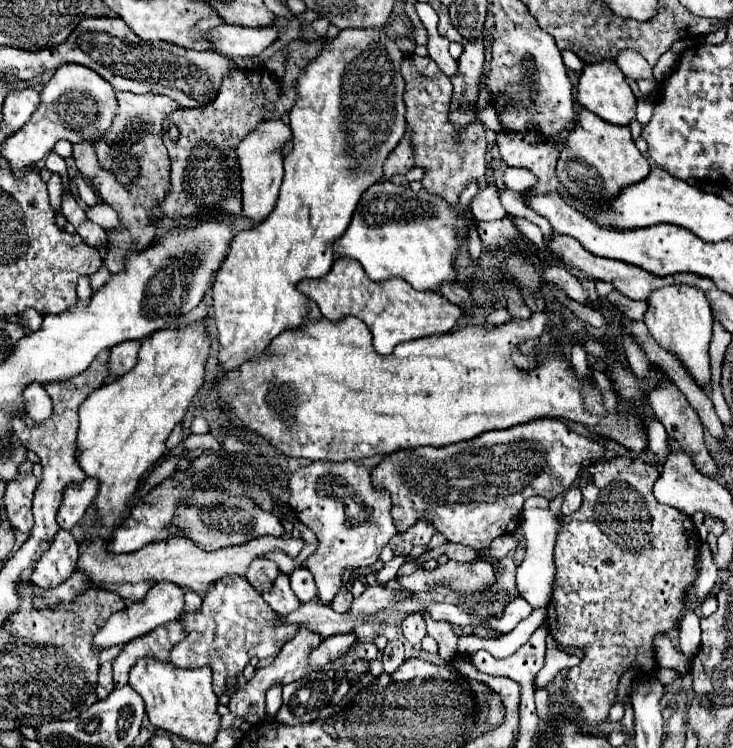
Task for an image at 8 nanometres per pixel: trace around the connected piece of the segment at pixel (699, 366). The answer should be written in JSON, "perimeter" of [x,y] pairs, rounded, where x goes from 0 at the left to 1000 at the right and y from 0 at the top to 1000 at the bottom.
{"perimeter":[[[910,382],[910,385],[894,388],[885,396],[883,406],[885,406],[885,414],[877,430],[885,439],[888,449],[902,460],[902,465],[924,476],[937,489],[937,497],[945,503],[954,519],[965,521],[970,513],[967,457],[973,449],[970,447],[973,425],[970,425],[969,406],[965,406],[965,398],[959,396],[959,390],[943,382]]]}

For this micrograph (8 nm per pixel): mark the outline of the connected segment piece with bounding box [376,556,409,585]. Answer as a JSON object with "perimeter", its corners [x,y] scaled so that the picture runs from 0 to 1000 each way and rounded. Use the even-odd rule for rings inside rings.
{"perimeter":[[[539,743],[533,750],[525,753],[523,759],[513,767],[514,779],[525,782],[539,774],[543,761],[555,750],[558,750],[558,745]]]}

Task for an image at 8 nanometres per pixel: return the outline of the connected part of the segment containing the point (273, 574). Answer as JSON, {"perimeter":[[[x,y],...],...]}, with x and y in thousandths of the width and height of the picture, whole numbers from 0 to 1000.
{"perimeter":[[[345,749],[340,762],[337,762],[337,775],[353,789],[362,791],[370,786],[375,773],[381,770],[381,759],[372,749]]]}

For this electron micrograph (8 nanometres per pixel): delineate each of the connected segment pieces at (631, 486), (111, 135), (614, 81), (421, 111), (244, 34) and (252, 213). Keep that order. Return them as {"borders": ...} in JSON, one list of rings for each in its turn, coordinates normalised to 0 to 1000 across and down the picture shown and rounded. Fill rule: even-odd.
{"borders":[[[[836,612],[806,620],[790,636],[795,674],[784,687],[768,690],[771,706],[760,717],[760,765],[744,837],[763,864],[790,866],[795,872],[793,888],[776,893],[768,909],[768,930],[806,973],[828,963],[831,947],[842,936],[844,909],[858,893],[869,890],[869,901],[874,904],[896,901],[891,853],[910,848],[926,834],[935,818],[935,789],[954,770],[951,741],[956,722],[951,719],[951,706],[937,687],[894,668],[888,655],[896,639],[899,628],[877,615]]],[[[160,123],[162,134],[162,150],[154,160],[154,168],[146,174],[146,182],[141,187],[146,193],[157,190],[157,201],[165,206],[165,211],[190,211],[192,233],[187,241],[181,241],[179,249],[168,249],[157,241],[154,233],[141,227],[132,217],[127,190],[113,190],[113,193],[100,193],[100,211],[105,217],[108,230],[124,241],[124,246],[135,254],[138,265],[143,273],[149,273],[165,291],[168,302],[160,307],[146,307],[151,316],[151,332],[146,332],[146,342],[141,348],[141,358],[124,369],[124,388],[132,390],[141,380],[151,374],[154,366],[171,361],[171,348],[173,337],[192,337],[195,332],[206,329],[211,318],[211,302],[209,302],[209,289],[217,289],[211,275],[222,267],[228,259],[228,246],[231,246],[231,209],[228,198],[222,195],[222,160],[231,150],[244,144],[239,134],[231,128],[220,126],[181,126],[181,123]]],[[[823,80],[814,86],[798,86],[790,112],[787,112],[787,136],[793,144],[806,147],[817,158],[834,163],[834,166],[847,166],[855,168],[866,158],[866,144],[869,144],[869,131],[861,123],[858,112],[853,110],[850,96],[836,80]]],[[[553,75],[547,86],[553,104],[553,142],[555,142],[555,168],[563,174],[561,198],[566,203],[566,222],[580,227],[577,251],[604,262],[610,270],[621,273],[629,254],[640,243],[659,243],[664,238],[664,187],[662,168],[656,160],[637,166],[637,171],[613,163],[618,112],[610,99],[596,88],[588,75]],[[629,184],[629,187],[623,187]]],[[[302,32],[299,37],[288,40],[282,51],[304,75],[353,75],[364,61],[370,61],[378,53],[378,37],[375,35],[334,37]]],[[[364,160],[348,176],[342,176],[326,195],[323,209],[329,219],[329,254],[332,254],[332,286],[342,299],[356,299],[375,278],[383,238],[386,238],[386,211],[383,195],[397,184],[397,171],[383,160]]]]}

